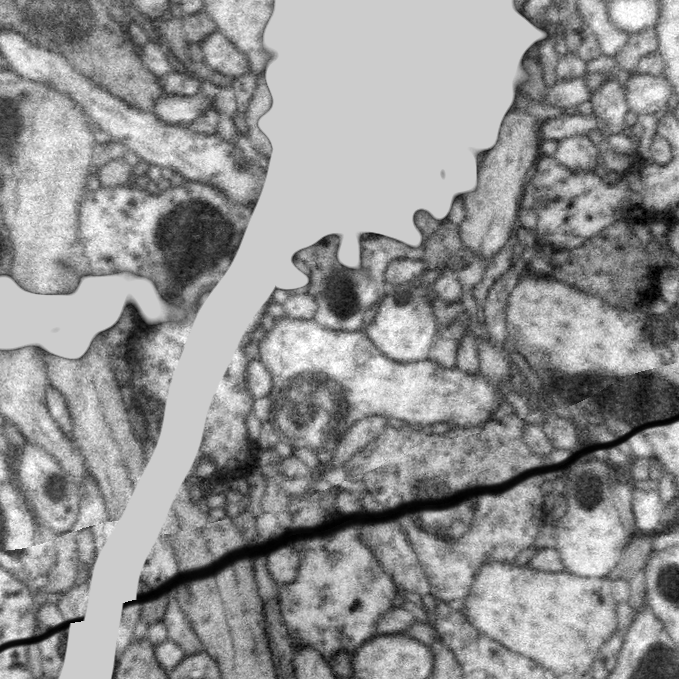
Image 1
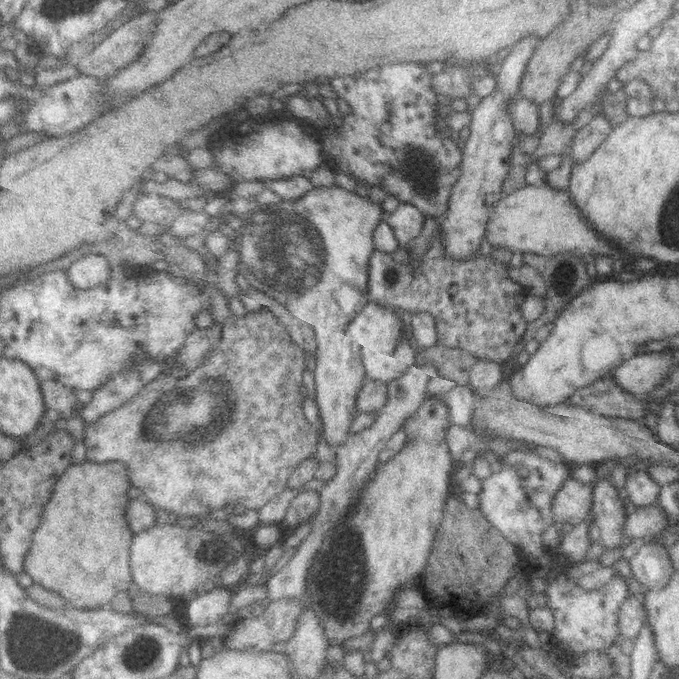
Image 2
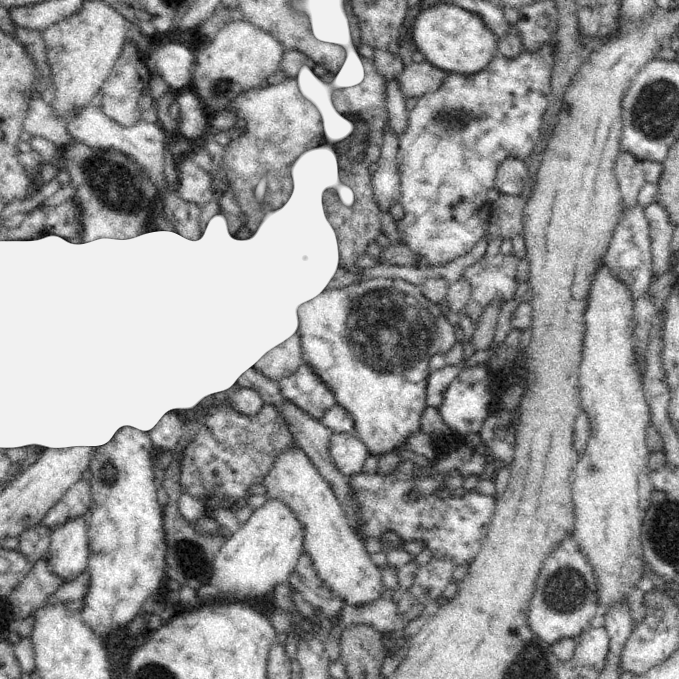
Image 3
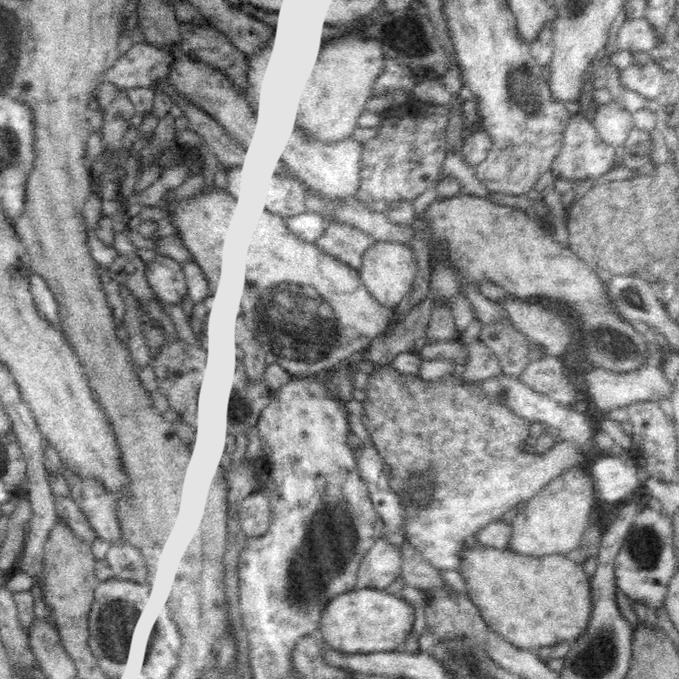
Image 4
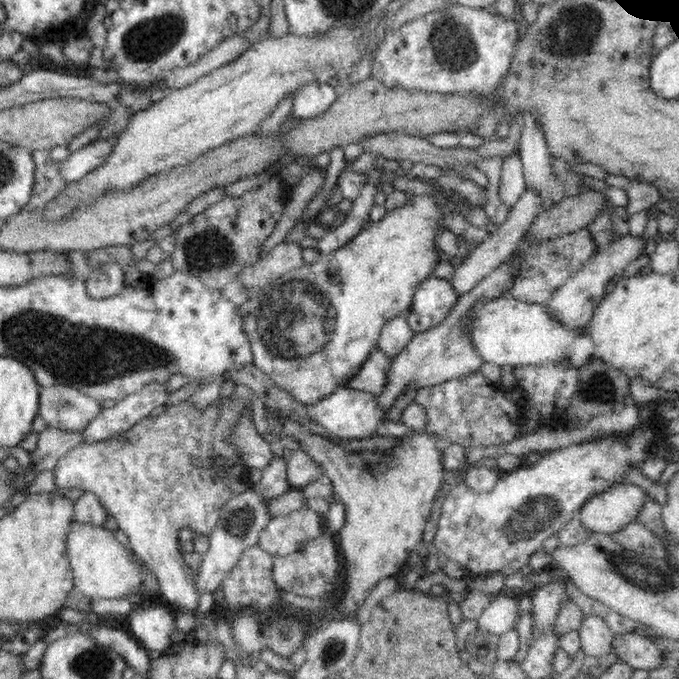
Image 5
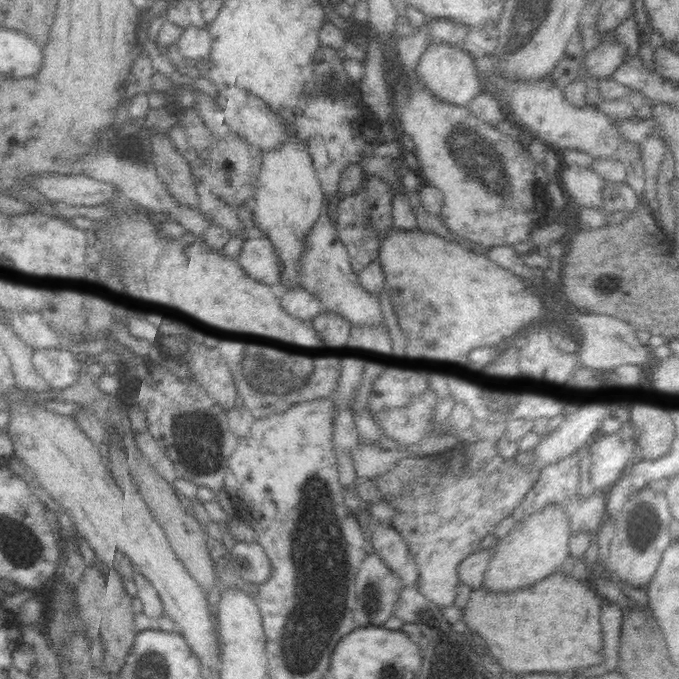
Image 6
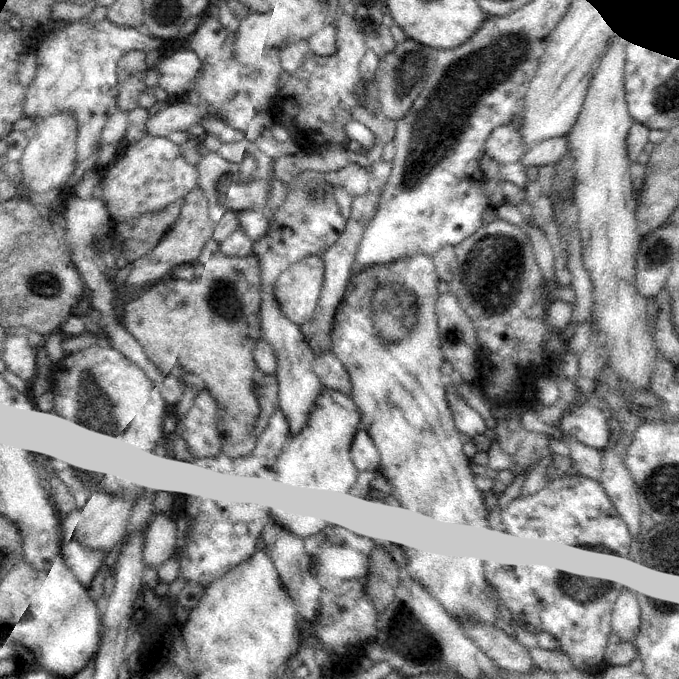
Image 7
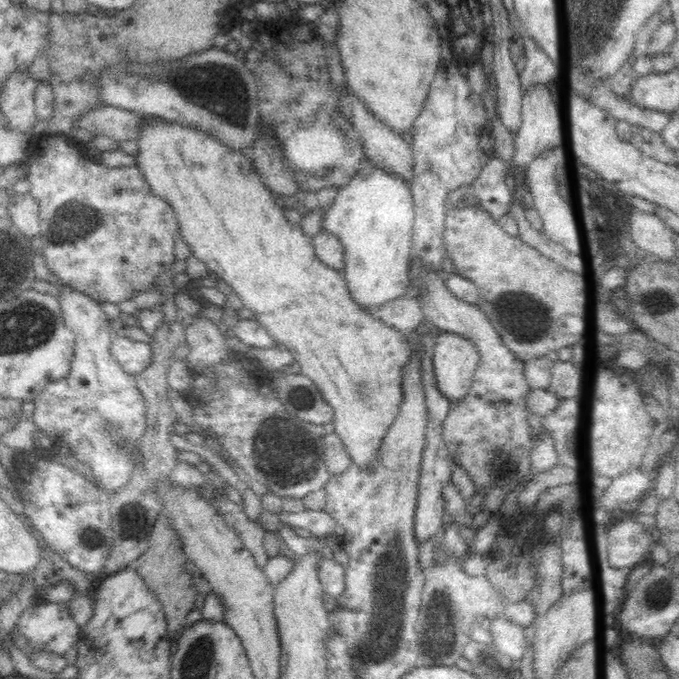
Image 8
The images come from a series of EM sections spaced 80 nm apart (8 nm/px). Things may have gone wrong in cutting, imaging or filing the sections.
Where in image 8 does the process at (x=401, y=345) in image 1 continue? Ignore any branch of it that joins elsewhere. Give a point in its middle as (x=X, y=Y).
(x=455, y=359)

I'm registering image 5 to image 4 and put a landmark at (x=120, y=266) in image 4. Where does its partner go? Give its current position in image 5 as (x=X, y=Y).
(x=343, y=175)

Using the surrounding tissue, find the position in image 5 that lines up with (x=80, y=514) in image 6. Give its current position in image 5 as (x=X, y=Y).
(x=170, y=110)

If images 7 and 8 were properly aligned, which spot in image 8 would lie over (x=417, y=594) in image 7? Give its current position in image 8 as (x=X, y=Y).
(x=231, y=142)

